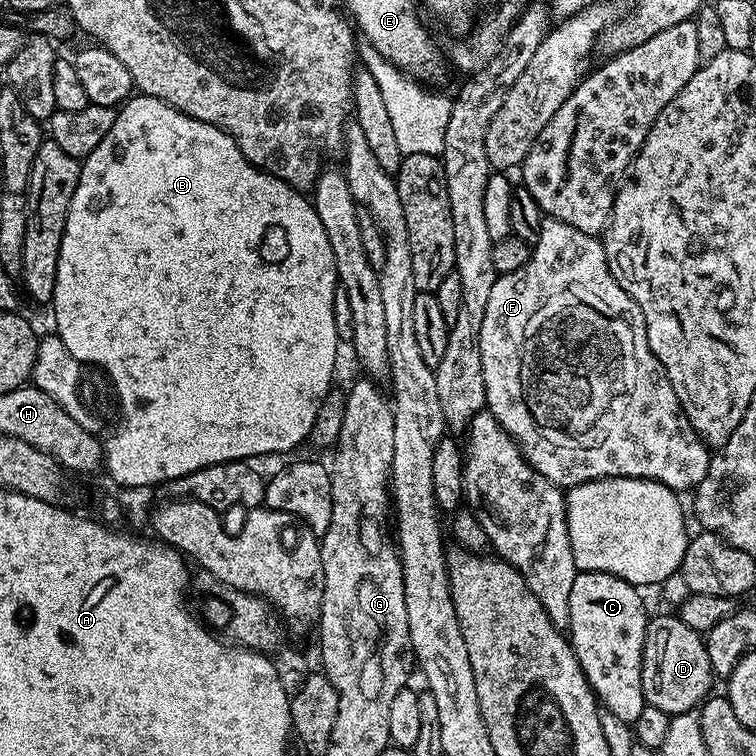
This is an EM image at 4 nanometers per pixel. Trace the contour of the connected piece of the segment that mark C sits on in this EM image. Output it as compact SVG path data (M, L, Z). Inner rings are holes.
M577 571L574 586L570 590L570 622L566 629L574 654L600 706L631 725L635 725L636 719L646 712L642 694L642 654L650 616L649 613L644 613L644 600L640 597L640 592L637 585L627 584L614 574Z

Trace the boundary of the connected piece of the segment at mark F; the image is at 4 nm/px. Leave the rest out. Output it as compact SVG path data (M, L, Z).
M545 219L540 225L540 237L534 241L532 248L532 256L526 262L526 266L522 266L513 272L501 272L497 275L494 286L491 287L490 298L487 299L486 314L483 315L482 332L481 332L481 358L482 358L482 378L485 379L485 405L487 411L492 413L496 421L512 435L516 444L522 451L524 456L530 462L534 470L538 470L538 474L542 474L551 484L560 485L561 489L567 490L573 488L575 484L582 482L590 482L591 480L601 480L607 476L629 476L630 478L646 478L647 480L657 480L662 482L668 488L677 490L695 489L697 484L702 482L702 478L706 478L706 470L708 469L708 461L710 459L710 449L704 443L704 439L696 433L694 426L690 426L690 422L686 418L686 414L682 410L682 406L678 402L678 394L674 394L674 386L670 386L670 378L666 374L664 367L658 362L658 358L654 358L654 354L648 345L646 338L646 322L642 310L638 306L638 302L634 302L634 298L630 298L630 294L626 294L626 290L622 290L622 286L618 286L618 282L614 278L614 274L610 274L610 266L606 262L606 254L604 253L604 245L597 237L586 234L582 230L578 230L574 226L570 226L561 220Z

